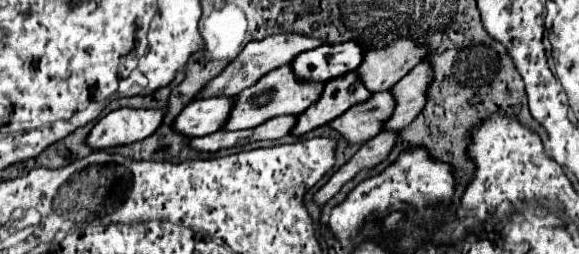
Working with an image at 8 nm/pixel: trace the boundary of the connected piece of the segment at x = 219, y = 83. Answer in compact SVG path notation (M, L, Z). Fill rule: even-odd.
M275 34L275 36L267 36L263 40L253 40L249 42L241 54L231 60L225 70L211 78L201 90L199 94L195 96L197 100L199 98L213 98L213 96L233 96L233 94L239 94L245 86L251 86L253 82L257 82L257 78L261 78L261 74L267 74L269 70L277 68L277 66L283 66L283 64L289 64L289 58L293 58L293 54L299 54L301 50L311 50L313 46L321 46L325 44L323 40L315 40L315 38L307 38L307 36L301 36L301 34Z

